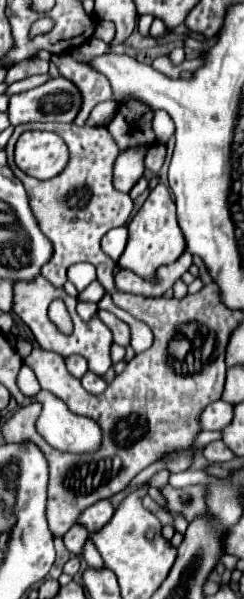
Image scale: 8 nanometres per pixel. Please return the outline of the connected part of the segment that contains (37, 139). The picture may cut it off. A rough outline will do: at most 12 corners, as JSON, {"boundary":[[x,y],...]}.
{"boundary":[[26,131],[16,165],[34,179],[60,175],[69,161],[54,132]]}

